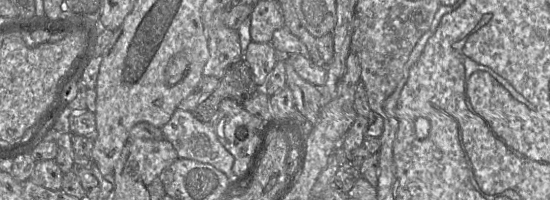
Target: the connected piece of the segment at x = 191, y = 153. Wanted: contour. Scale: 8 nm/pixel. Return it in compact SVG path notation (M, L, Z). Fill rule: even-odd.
M177 109L161 130L178 158L210 164L229 179L233 177L234 158L218 141L211 123L202 123L191 112Z

